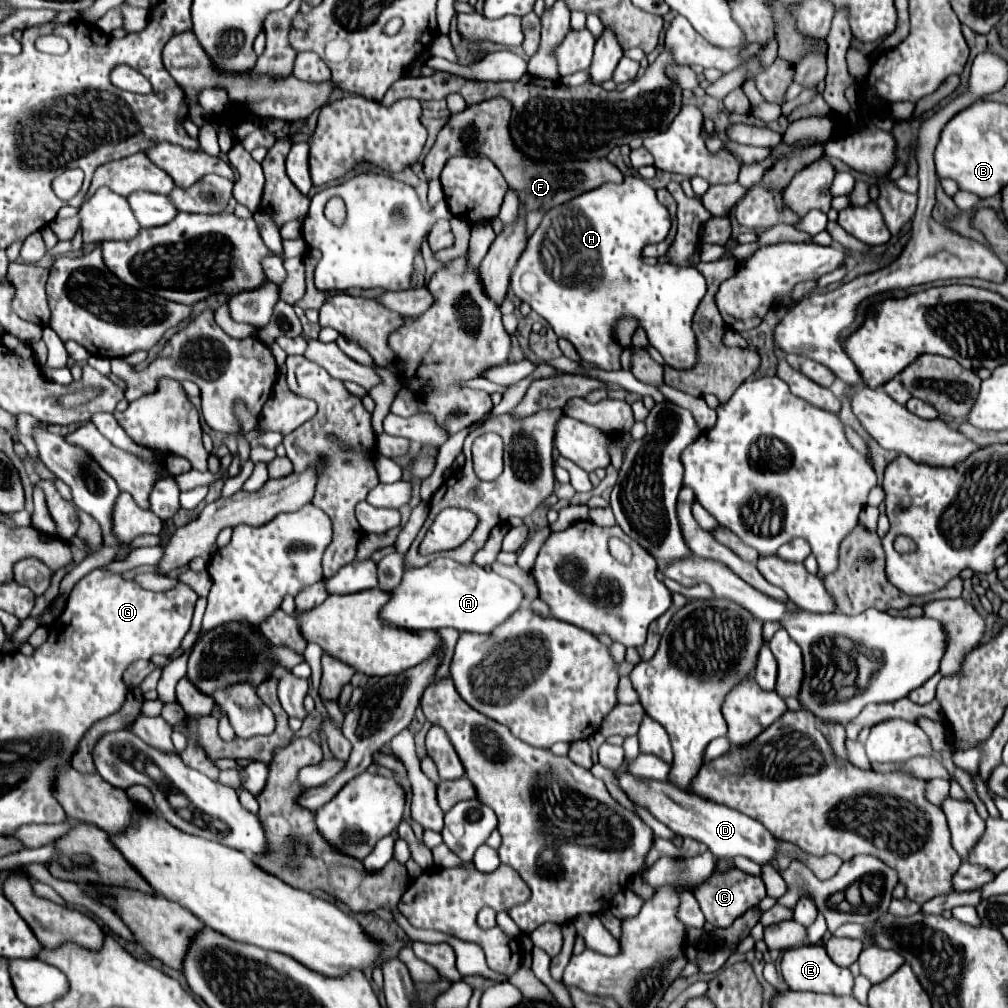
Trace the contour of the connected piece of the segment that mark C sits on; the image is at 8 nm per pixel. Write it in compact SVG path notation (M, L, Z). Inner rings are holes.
M733 868L727 874L713 872L711 880L707 884L703 884L701 888L697 888L693 894L697 896L707 922L711 922L717 928L729 928L735 922L735 918L743 916L749 908L757 906L767 896L763 880L757 878L757 876L741 872L739 868Z

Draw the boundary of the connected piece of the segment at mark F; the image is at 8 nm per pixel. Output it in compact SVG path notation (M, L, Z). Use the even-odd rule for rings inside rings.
M505 98L483 100L479 104L467 106L463 112L453 114L449 122L443 126L443 130L439 132L431 152L427 154L423 162L425 176L429 180L439 178L441 168L445 166L445 160L449 160L449 156L457 156L457 154L489 156L489 160L493 160L497 168L503 172L507 184L517 192L519 200L525 202L527 212L537 210L537 208L543 208L547 212L549 208L559 206L605 182L621 184L623 174L607 158L597 158L589 162L569 160L565 164L529 164L529 160L521 160L513 144L509 144L509 116L511 116L511 104Z

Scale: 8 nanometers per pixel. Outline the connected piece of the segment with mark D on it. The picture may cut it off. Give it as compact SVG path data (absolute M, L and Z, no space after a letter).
M623 770L617 772L617 778L619 778L621 788L633 802L651 810L651 814L659 822L669 826L675 834L683 838L689 836L697 842L703 842L713 856L727 858L727 860L731 860L733 856L745 856L761 866L777 864L779 840L765 826L761 826L759 820L753 820L737 810L725 808L723 804L713 804L711 800L703 800L695 794L689 794L677 788L675 784L655 784L655 780L643 782L643 780L633 778L631 772L623 772Z

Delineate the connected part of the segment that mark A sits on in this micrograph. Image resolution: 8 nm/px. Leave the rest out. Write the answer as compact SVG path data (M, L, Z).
M437 558L423 568L405 572L401 584L391 592L391 598L381 618L413 632L455 628L459 632L489 634L525 604L525 594L515 582L475 562L459 564L451 558Z

